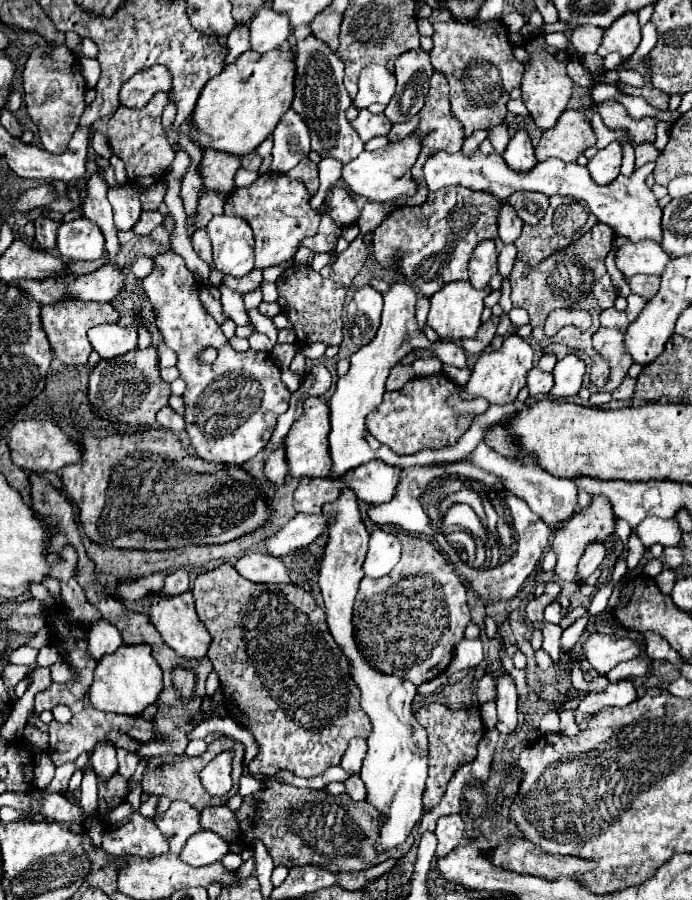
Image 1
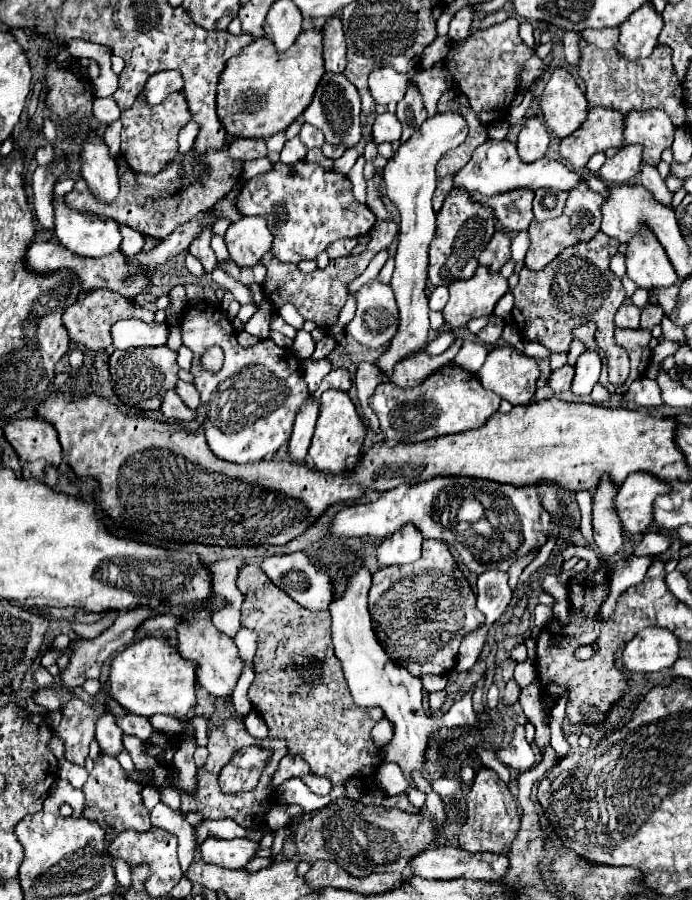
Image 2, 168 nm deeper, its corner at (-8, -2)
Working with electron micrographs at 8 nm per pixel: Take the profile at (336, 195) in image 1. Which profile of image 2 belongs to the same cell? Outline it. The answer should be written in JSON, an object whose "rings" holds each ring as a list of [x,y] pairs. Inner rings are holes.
{"rings":[[[305,161],[293,165],[275,163],[269,173],[245,183],[237,197],[237,207],[241,215],[259,215],[267,221],[275,237],[271,253],[283,263],[315,259],[335,239],[367,235],[375,225],[375,215],[367,205],[355,201],[345,175],[323,171]]]}

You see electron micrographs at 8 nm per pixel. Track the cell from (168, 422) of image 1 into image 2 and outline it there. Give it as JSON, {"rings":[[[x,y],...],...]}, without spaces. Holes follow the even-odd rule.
{"rings":[[[169,391],[169,393],[163,397],[161,413],[163,413],[165,419],[169,419],[169,421],[193,421],[193,419],[195,419],[195,411],[187,409],[185,403],[181,401],[181,397],[179,397],[175,391]]]}

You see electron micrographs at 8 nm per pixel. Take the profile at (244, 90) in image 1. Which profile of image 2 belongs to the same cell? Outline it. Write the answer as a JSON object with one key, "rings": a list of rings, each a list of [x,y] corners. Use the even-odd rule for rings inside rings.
{"rings":[[[309,29],[303,31],[297,41],[285,51],[279,53],[271,39],[255,39],[245,51],[227,61],[225,71],[219,77],[217,85],[217,115],[225,131],[231,139],[269,139],[277,133],[283,133],[309,105],[313,91],[317,87],[317,79],[323,75],[323,59],[321,59],[321,31]]]}

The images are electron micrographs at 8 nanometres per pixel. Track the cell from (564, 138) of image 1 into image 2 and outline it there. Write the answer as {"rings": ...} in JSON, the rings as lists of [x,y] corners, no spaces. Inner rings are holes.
{"rings":[[[589,109],[585,123],[575,133],[561,139],[559,155],[573,167],[581,169],[587,165],[593,153],[623,145],[621,119],[623,115],[613,109]]]}

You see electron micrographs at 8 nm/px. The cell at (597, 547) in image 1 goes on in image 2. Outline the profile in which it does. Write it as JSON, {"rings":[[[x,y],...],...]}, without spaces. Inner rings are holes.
{"rings":[[[603,479],[601,487],[595,489],[593,535],[603,557],[615,555],[623,543],[621,525],[617,523],[617,515],[613,515],[613,491],[617,491],[617,485],[609,483],[609,479]]]}

